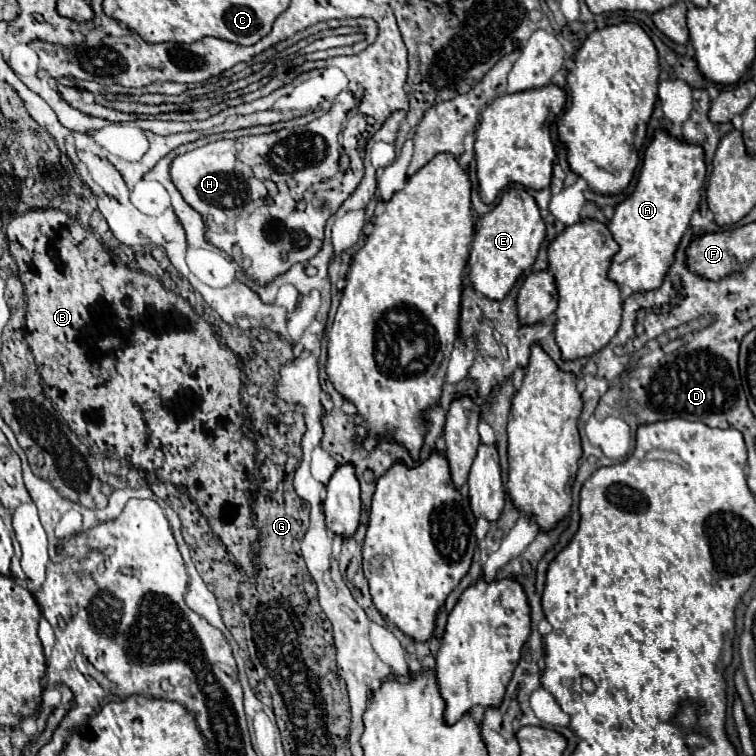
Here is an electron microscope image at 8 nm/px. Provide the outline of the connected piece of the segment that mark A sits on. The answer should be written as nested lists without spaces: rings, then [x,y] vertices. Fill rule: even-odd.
[[[658,129],[644,151],[634,191],[616,205],[614,217],[608,223],[616,243],[620,245],[620,251],[612,257],[608,269],[612,281],[620,287],[626,285],[632,291],[648,291],[662,283],[662,277],[674,261],[674,251],[690,225],[690,217],[700,203],[704,179],[704,149]]]

